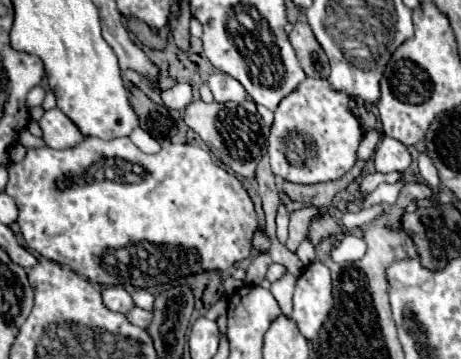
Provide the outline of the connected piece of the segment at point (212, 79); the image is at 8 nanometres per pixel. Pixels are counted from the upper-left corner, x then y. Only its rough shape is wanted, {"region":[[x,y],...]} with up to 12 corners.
{"region":[[223,72],[211,74],[207,86],[217,102],[247,100],[245,88]]}

